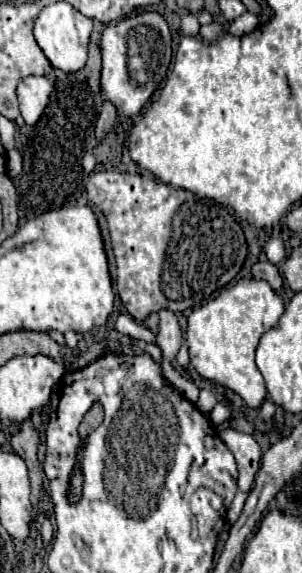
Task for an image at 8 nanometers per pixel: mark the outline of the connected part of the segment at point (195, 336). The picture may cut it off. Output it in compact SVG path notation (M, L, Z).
M240 279L234 287L224 289L216 299L188 315L186 343L190 347L190 363L204 379L232 389L248 407L258 409L266 399L266 383L254 363L254 353L262 333L276 325L284 309L284 299L266 281Z

